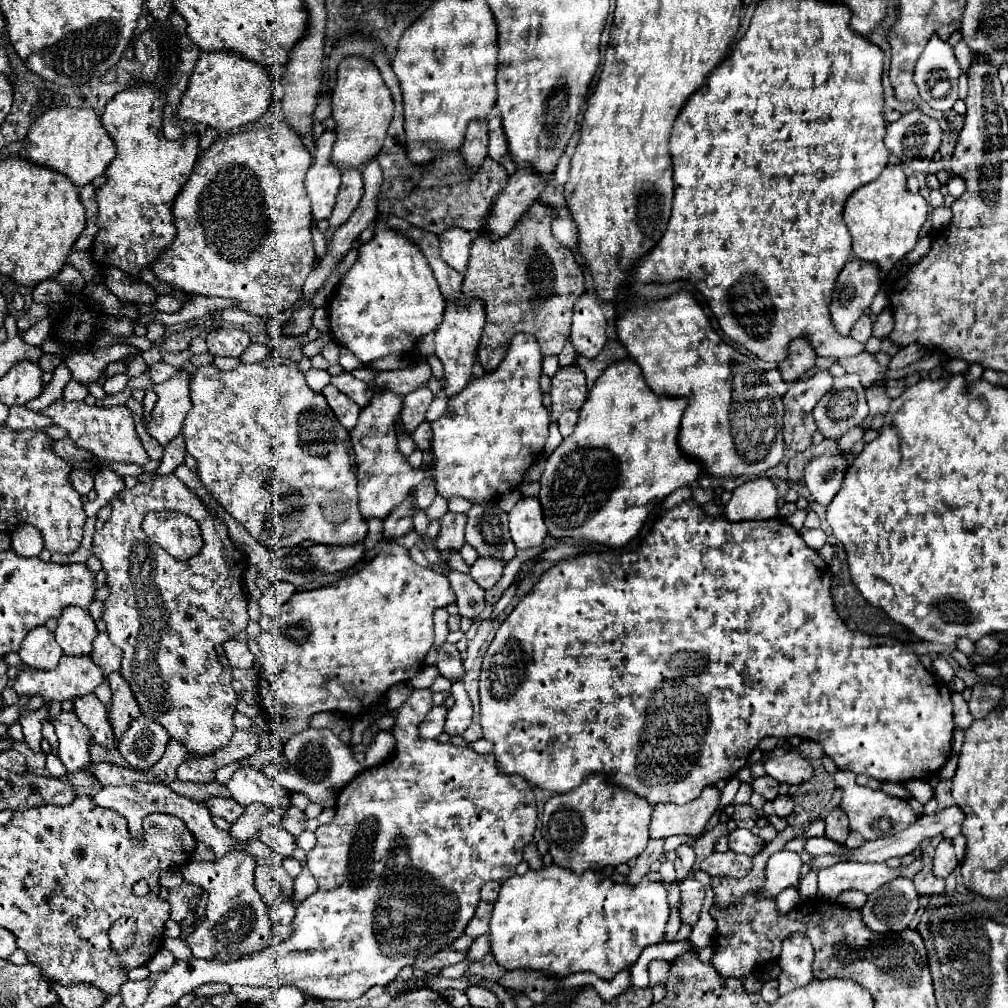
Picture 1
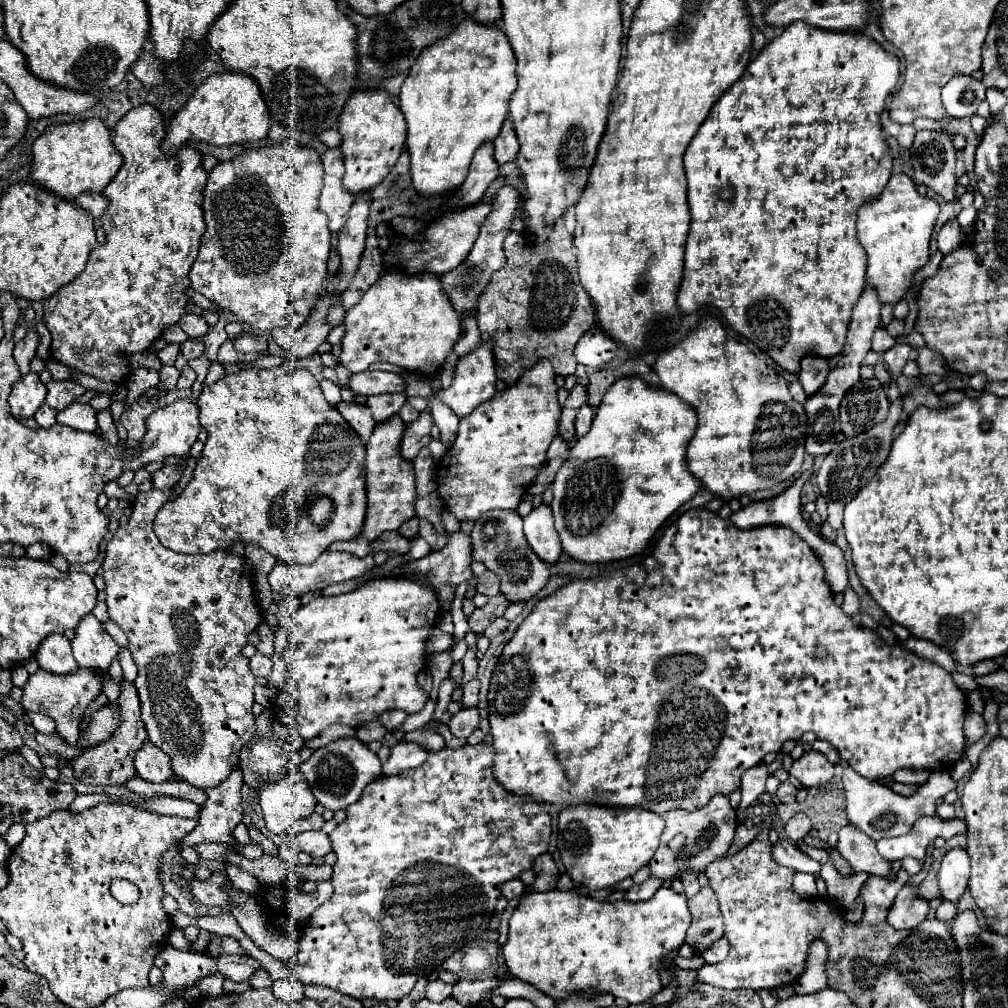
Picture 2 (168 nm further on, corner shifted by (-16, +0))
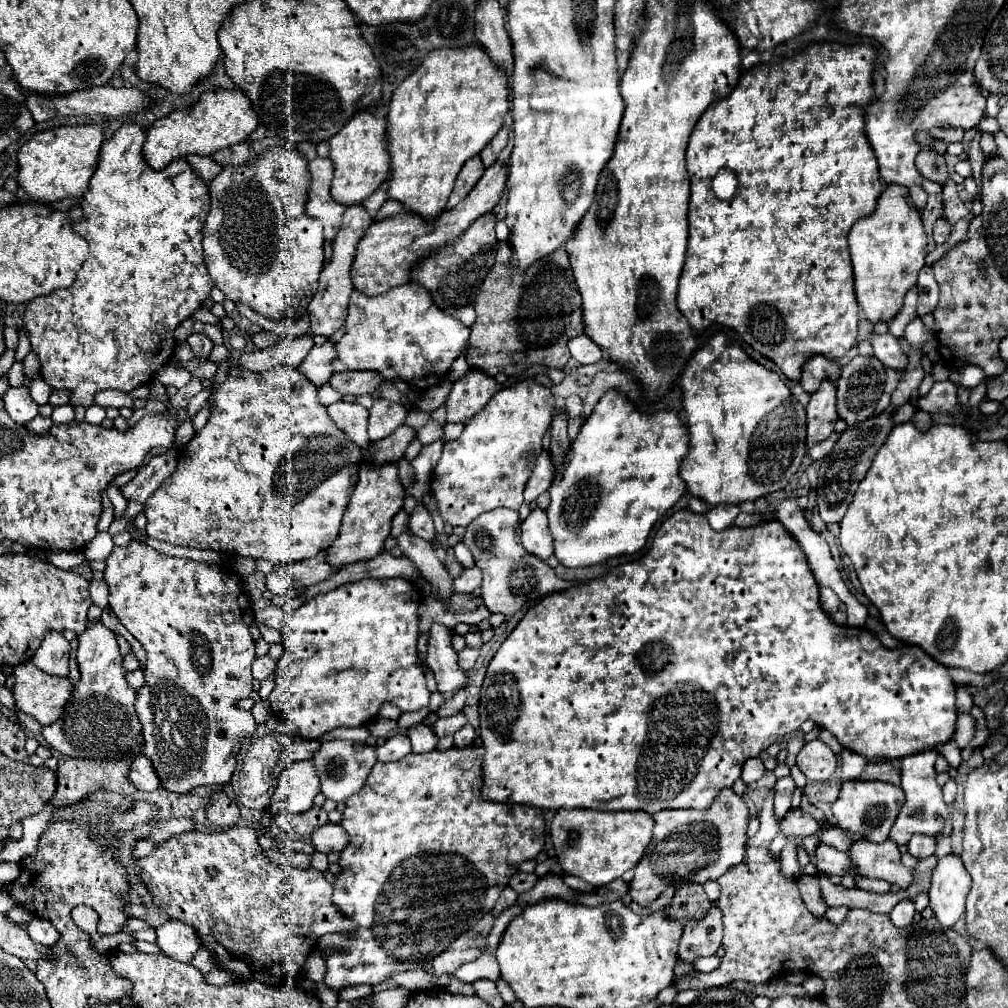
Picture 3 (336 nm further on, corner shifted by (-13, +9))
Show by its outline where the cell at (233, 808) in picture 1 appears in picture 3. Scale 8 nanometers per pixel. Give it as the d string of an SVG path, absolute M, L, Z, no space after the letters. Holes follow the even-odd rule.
M233 826L229 830L223 830L223 832L213 832L213 834L207 834L207 832L199 832L199 830L191 830L191 832L185 832L185 834L177 834L173 838L169 838L163 846L157 846L149 856L145 858L139 858L135 862L135 874L141 878L141 882L145 884L145 888L151 892L153 896L153 904L155 908L163 910L167 914L169 920L179 920L187 926L193 926L201 944L215 956L217 960L217 966L221 970L227 970L235 976L235 980L239 982L263 982L263 984L269 984L269 986L277 986L277 988L295 988L297 986L297 980L301 978L299 974L303 974L303 966L305 966L305 960L309 958L309 954L317 948L317 940L325 934L333 934L333 932L341 932L341 934L347 934L347 936L353 936L355 930L357 930L357 924L353 924L351 920L345 920L345 916L341 916L341 912L337 912L337 906L333 904L331 900L331 894L333 894L333 886L325 880L323 872L319 870L299 870L299 868L293 868L289 864L271 864L269 858L265 856L263 848L259 846L257 842L257 834L255 830L247 828L247 826ZM209 868L215 868L215 876L209 876Z

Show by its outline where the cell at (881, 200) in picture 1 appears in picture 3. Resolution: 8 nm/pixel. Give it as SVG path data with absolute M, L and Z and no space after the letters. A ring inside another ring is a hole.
M887 186L877 202L877 210L853 224L849 232L857 302L871 324L889 322L901 312L905 294L917 284L917 274L925 266L927 234L921 214L909 198L909 190Z

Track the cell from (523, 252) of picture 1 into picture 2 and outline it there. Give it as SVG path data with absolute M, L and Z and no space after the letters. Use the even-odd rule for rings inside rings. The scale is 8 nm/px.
M564 220L555 223L544 245L534 245L528 237L520 235L518 239L510 233L504 243L506 269L492 273L490 285L478 297L476 319L482 339L494 341L496 375L508 385L516 383L538 357L548 357L558 375L572 375L576 341L596 323L596 307L580 285L574 241L567 234Z

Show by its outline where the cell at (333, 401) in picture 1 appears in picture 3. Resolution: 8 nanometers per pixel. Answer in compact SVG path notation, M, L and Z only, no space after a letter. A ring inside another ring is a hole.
M335 402L331 406L327 406L327 412L331 416L331 420L337 424L337 428L341 428L351 442L355 442L359 448L365 448L369 444L367 438L367 418L369 412L367 408L363 408L361 404L349 404L349 402Z

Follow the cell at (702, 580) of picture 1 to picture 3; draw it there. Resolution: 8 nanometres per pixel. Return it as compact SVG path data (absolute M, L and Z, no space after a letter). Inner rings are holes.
M683 508L679 512L675 512L671 518L667 518L655 538L653 538L653 546L651 550L645 554L645 558L625 564L625 574L622 571L623 568L617 567L611 570L603 578L597 578L597 580L591 580L591 582L585 582L585 584L579 584L579 586L573 586L565 592L557 592L557 594L551 594L551 596L545 596L543 600L537 602L537 606L531 606L527 610L527 614L523 616L523 620L517 624L517 628L509 634L509 638L501 644L501 648L497 650L497 654L493 656L489 668L487 668L487 676L485 676L485 682L481 686L481 700L479 700L479 736L483 740L483 748L485 748L485 754L483 754L483 786L481 786L481 794L485 796L485 800L491 800L491 802L503 802L503 804L511 804L517 802L517 804L527 804L527 806L535 806L539 810L571 810L571 808L589 808L589 810L643 810L647 814L655 814L655 812L661 812L661 810L677 810L677 808L697 808L697 810L705 810L711 806L711 802L715 800L715 796L719 794L719 790L723 788L731 788L733 782L741 776L741 770L743 770L743 762L749 760L749 758L755 758L759 756L765 748L769 748L773 742L777 742L781 736L789 734L789 732L795 732L801 728L801 724L805 720L813 720L817 726L829 730L835 738L839 738L839 742L843 744L843 748L851 750L851 752L857 752L865 758L887 758L887 760L897 760L897 758L905 758L909 754L915 754L915 752L925 752L925 750L931 750L931 748L937 748L939 744L945 744L951 740L951 730L955 730L955 684L947 672L945 666L937 664L931 656L927 656L919 646L903 646L903 648L895 648L895 650L887 650L883 648L883 644L869 632L869 630L863 630L863 628L841 628L837 626L829 614L825 610L821 610L821 600L819 600L819 586L809 570L809 564L807 564L807 558L803 554L803 550L799 548L797 540L793 540L787 530L777 522L767 522L767 524L761 524L761 526L753 526L753 528L725 528L721 532L715 532L707 518L703 514L693 514L691 510Z

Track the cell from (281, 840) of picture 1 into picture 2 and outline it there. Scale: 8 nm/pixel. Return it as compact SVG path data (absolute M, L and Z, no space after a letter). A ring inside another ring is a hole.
M304 831L296 837L296 841L298 841L298 847L310 857L324 857L326 853L332 851L330 837L322 831Z

